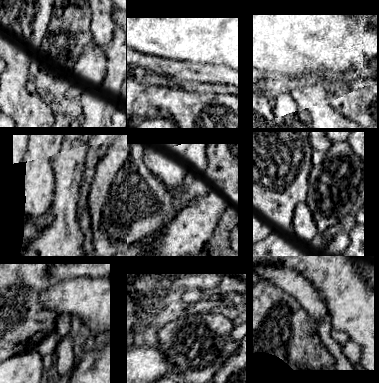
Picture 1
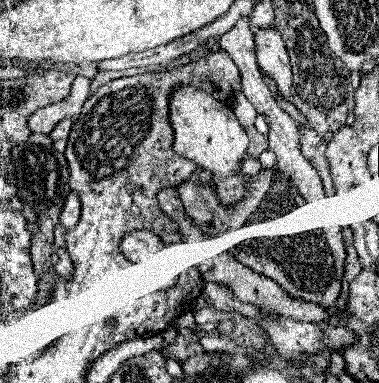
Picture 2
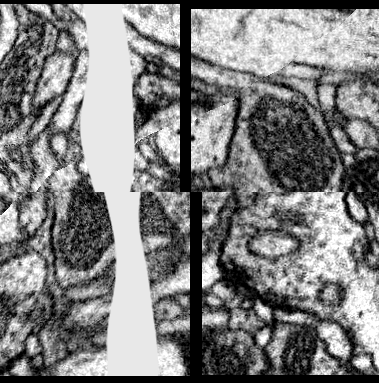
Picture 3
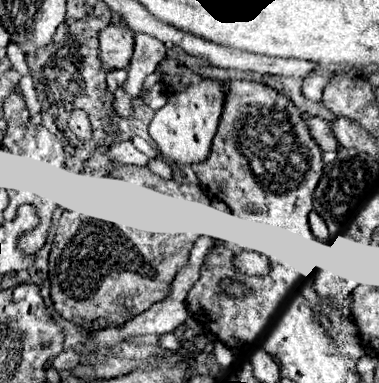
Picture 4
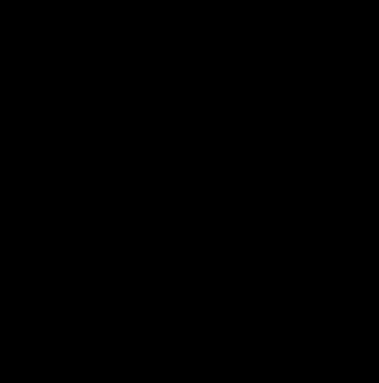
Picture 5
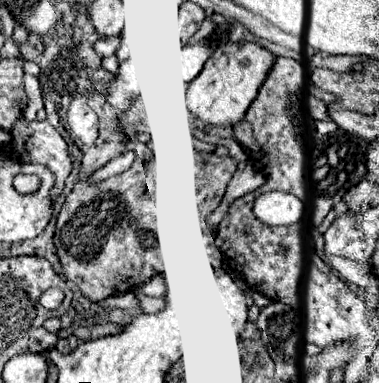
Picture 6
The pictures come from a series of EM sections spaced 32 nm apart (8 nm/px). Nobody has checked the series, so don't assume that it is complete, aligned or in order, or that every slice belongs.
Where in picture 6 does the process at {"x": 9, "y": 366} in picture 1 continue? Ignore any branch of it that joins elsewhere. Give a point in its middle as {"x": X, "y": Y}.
{"x": 26, "y": 374}

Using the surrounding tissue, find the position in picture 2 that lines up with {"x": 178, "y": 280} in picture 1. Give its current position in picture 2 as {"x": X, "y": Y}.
{"x": 234, "y": 312}

